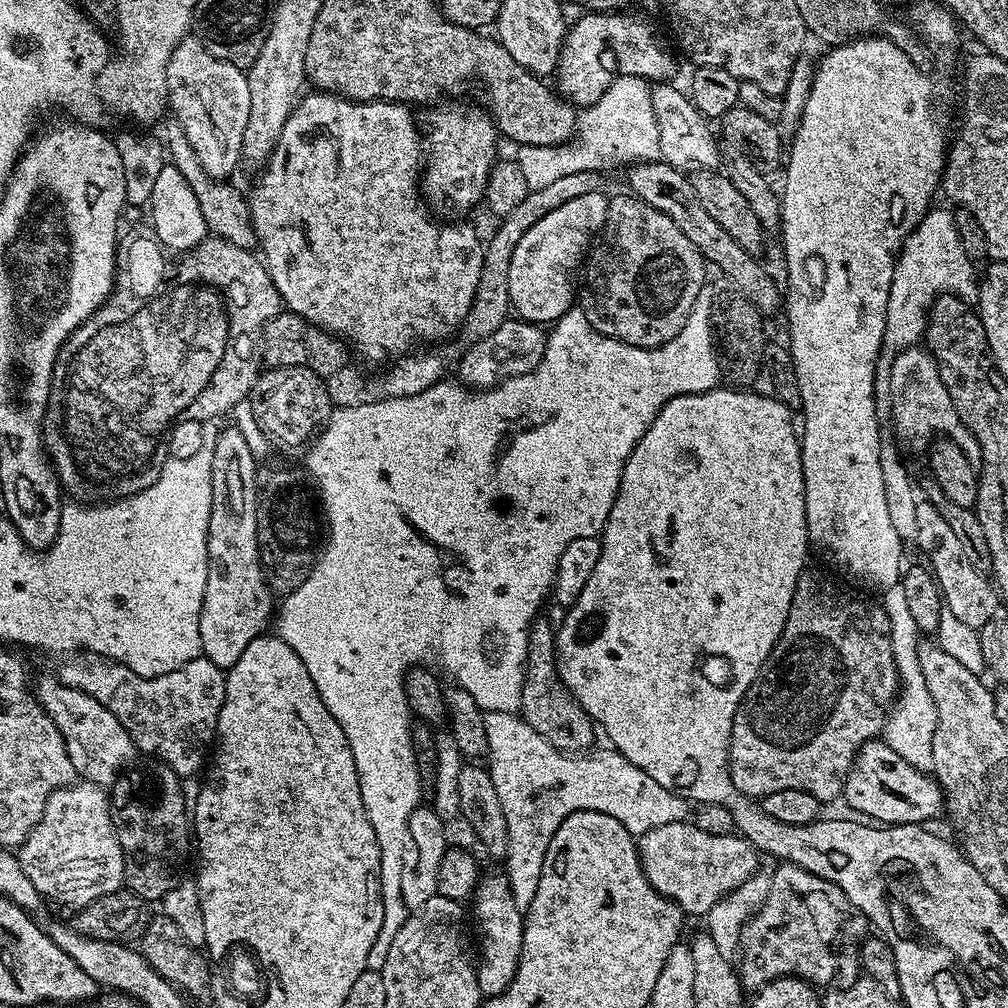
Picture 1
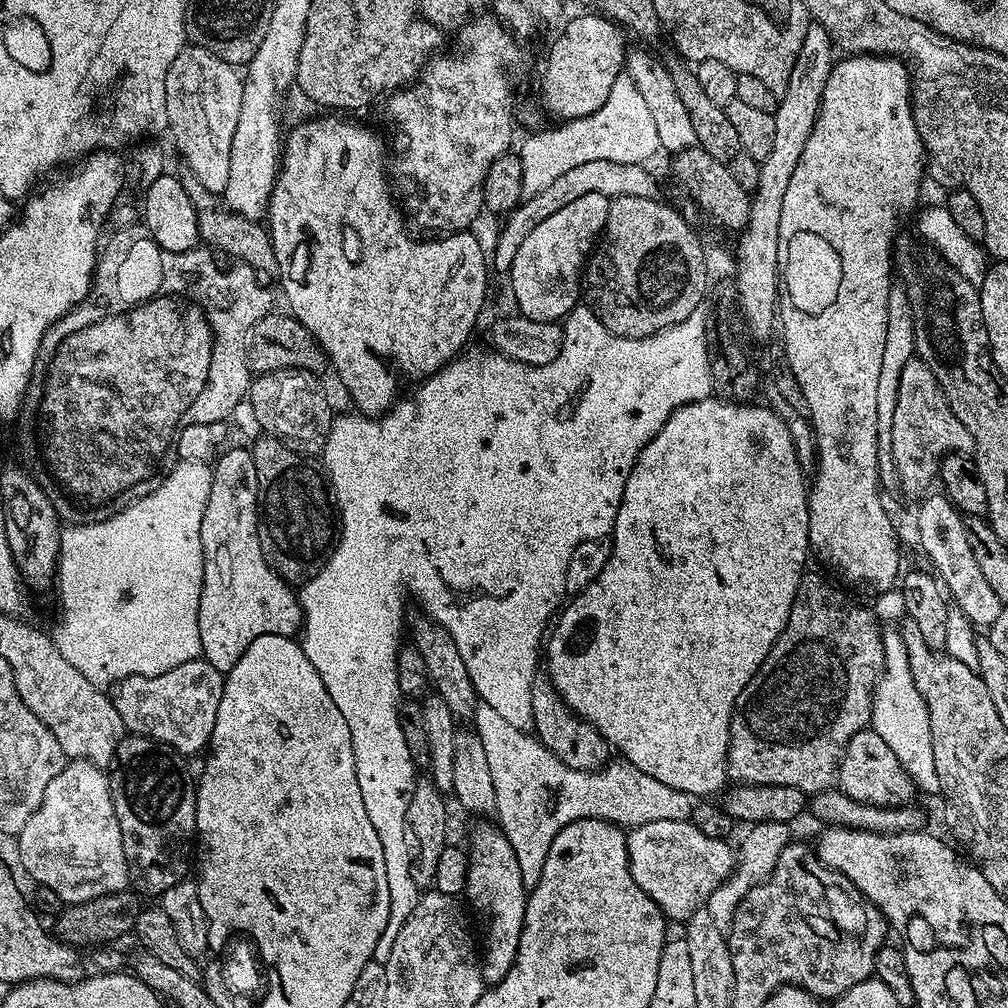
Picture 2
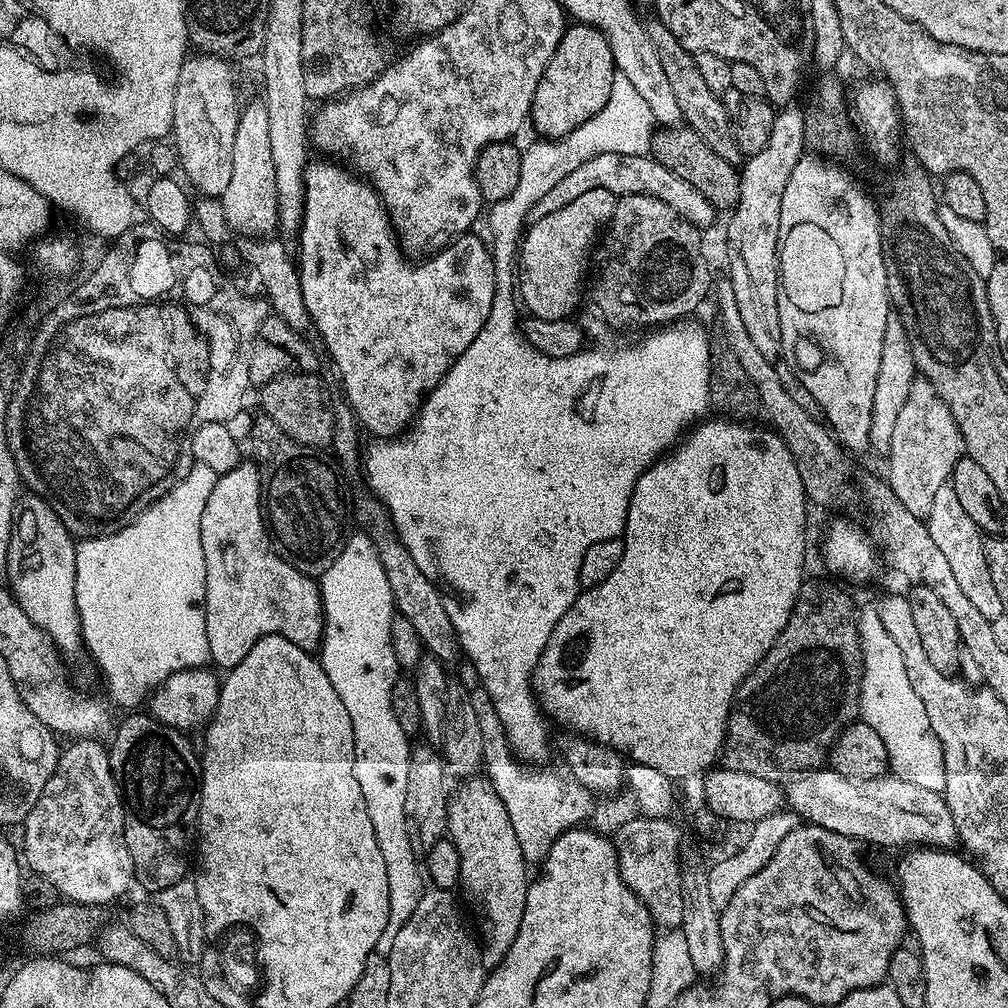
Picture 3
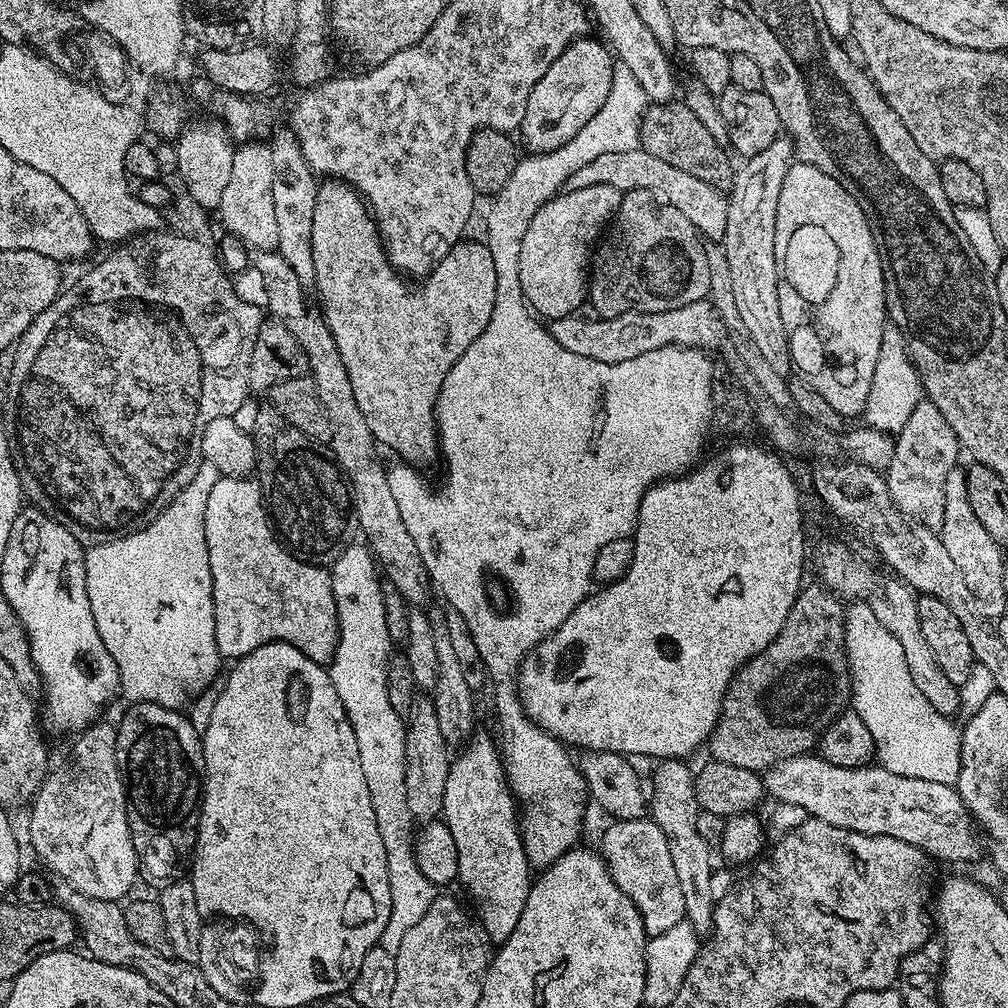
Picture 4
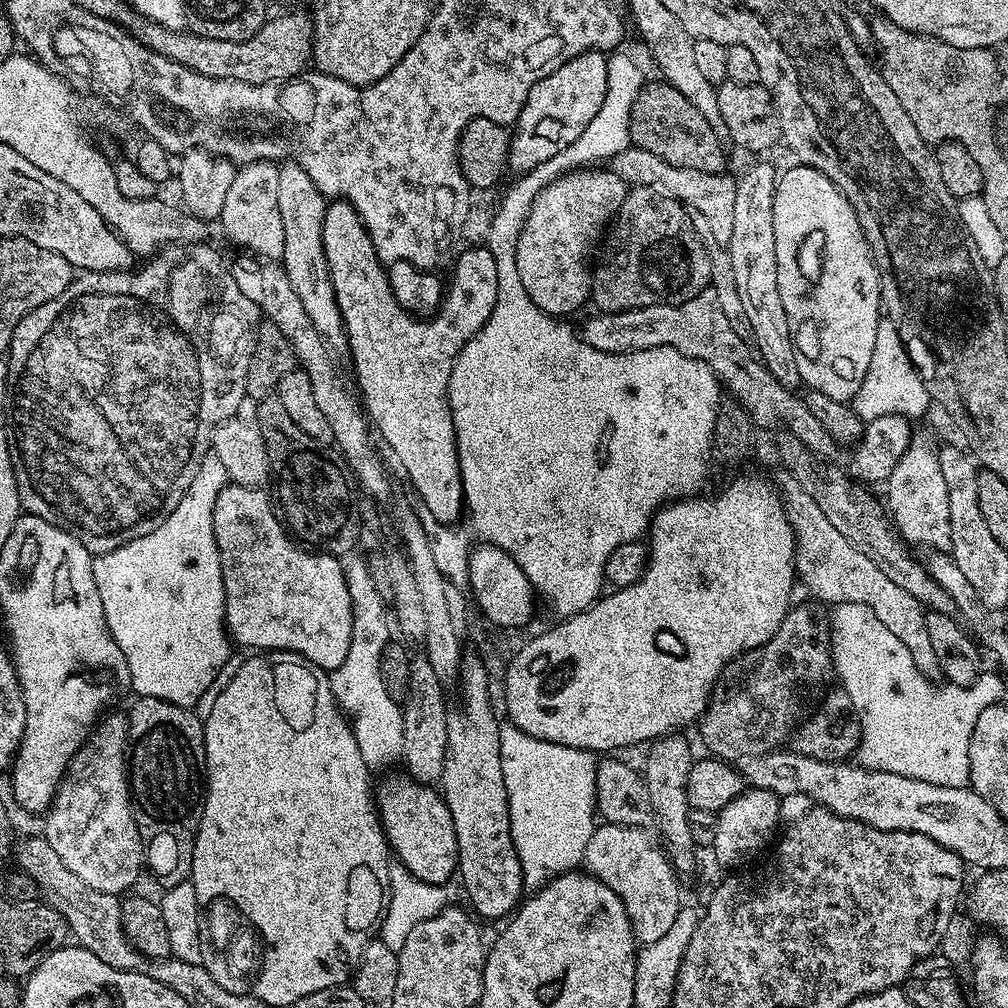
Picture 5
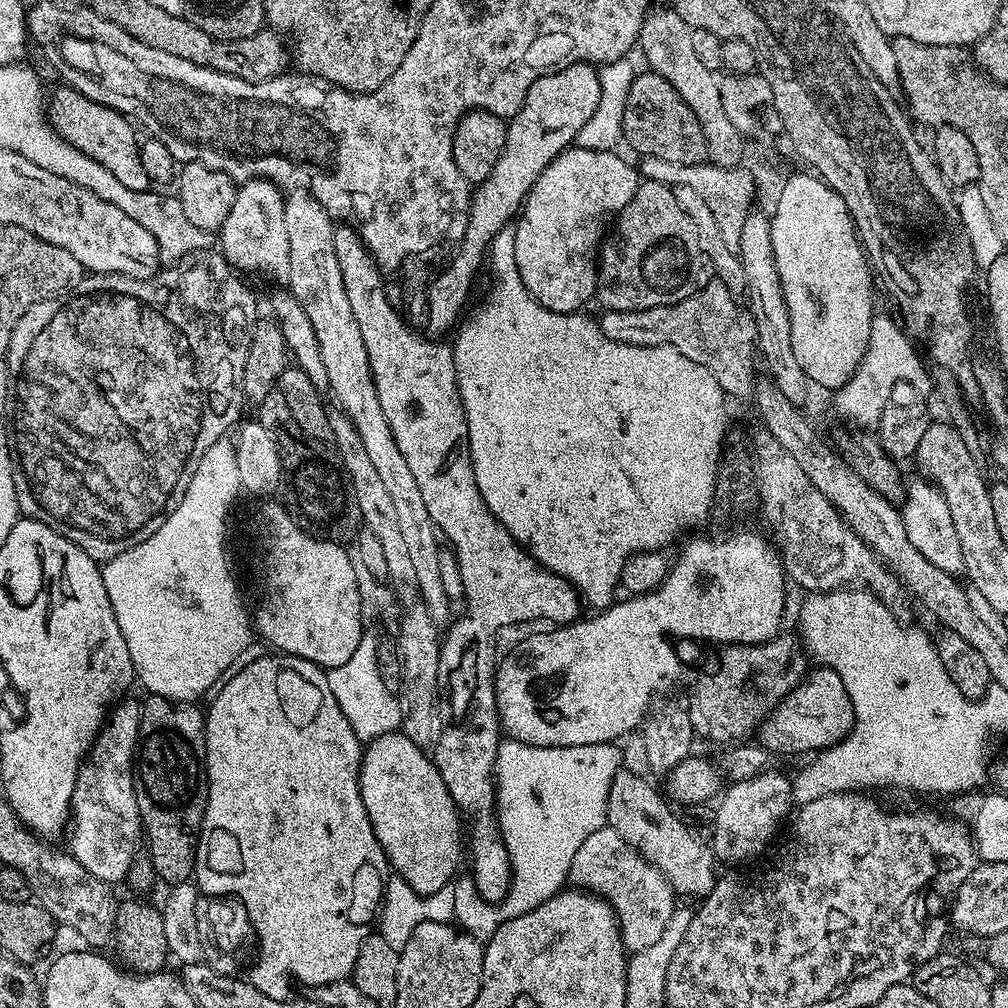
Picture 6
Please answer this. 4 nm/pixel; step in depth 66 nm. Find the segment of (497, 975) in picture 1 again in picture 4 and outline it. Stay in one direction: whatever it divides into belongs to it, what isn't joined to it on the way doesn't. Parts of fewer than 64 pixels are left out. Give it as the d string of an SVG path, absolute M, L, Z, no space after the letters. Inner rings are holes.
M483 730L477 731L449 763L442 820L447 824L458 850L459 883L464 883L464 888L472 899L471 907L474 912L476 907L475 915L483 935L496 946L503 944L506 938L510 938L510 934L514 934L514 926L518 926L518 918L522 918L522 906L526 906L528 891L534 883L534 872L524 849L522 824L518 819L515 803L517 801L504 775L504 761L497 741L493 737L491 740Z

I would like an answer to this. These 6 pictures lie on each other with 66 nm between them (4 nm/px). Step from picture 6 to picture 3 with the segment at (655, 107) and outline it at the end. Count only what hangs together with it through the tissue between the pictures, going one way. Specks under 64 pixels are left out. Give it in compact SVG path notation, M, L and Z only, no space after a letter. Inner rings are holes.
M664 126L652 133L651 155L666 170L674 170L678 178L686 178L718 210L731 210L736 207L740 193L740 173L737 165L726 162L702 142L702 138L687 126Z

